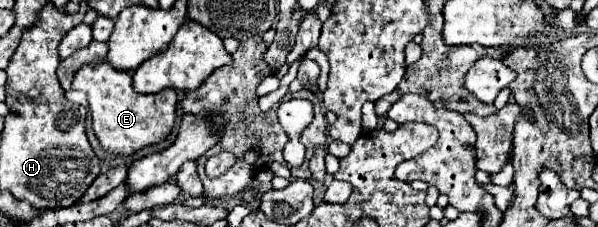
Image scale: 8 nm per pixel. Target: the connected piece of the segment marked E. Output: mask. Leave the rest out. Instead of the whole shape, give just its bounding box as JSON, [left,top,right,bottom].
[72,62,178,156]

